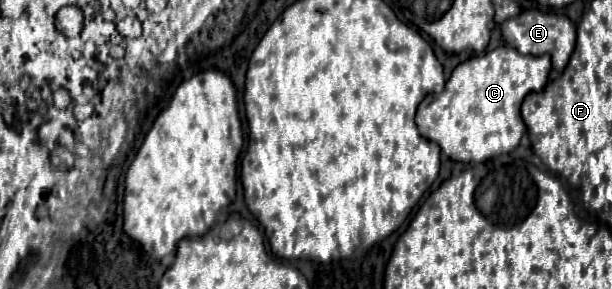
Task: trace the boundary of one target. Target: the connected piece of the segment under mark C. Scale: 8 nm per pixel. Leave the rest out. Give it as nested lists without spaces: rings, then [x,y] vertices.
[[[499,46],[495,50],[485,52],[483,56],[471,56],[469,60],[455,66],[441,94],[427,96],[419,104],[415,124],[427,140],[437,142],[441,150],[451,160],[457,160],[457,162],[483,162],[483,160],[489,160],[491,156],[511,152],[527,130],[521,120],[519,106],[529,92],[539,92],[547,86],[549,70],[551,70],[549,56],[525,56],[511,46]]]

